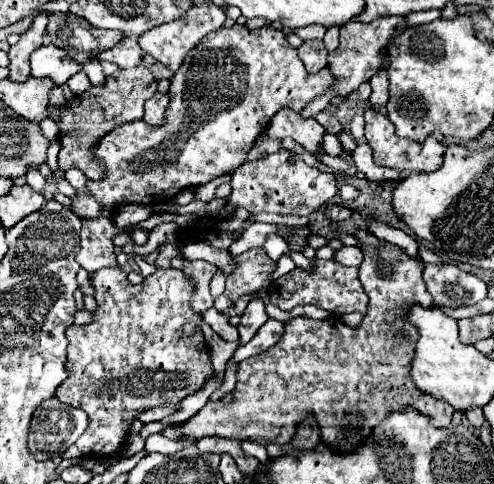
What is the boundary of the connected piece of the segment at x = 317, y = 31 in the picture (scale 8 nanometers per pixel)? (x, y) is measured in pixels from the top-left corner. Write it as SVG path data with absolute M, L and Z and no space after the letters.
M310 24L310 26L304 26L304 28L294 28L292 30L294 34L298 34L304 42L306 40L314 40L314 38L322 38L326 34L326 28L320 26L320 24Z

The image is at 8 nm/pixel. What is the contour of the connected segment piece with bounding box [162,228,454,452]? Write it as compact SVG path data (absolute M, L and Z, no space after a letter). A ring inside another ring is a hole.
M366 228L356 230L354 236L364 252L360 280L370 298L368 314L362 324L358 328L348 328L333 317L312 320L300 316L288 320L282 338L272 348L238 364L234 400L230 404L206 402L206 406L182 426L164 428L162 434L166 438L176 440L188 436L198 440L202 436L224 436L282 446L292 440L294 428L304 422L308 414L314 414L322 442L334 450L348 452L360 446L390 410L404 408L406 404L414 404L416 410L432 416L434 426L450 424L454 408L426 396L408 380L408 364L418 332L404 320L404 314L412 304L432 306L432 296L422 280L424 260L406 254L400 246L374 236ZM342 340L348 346L342 346Z

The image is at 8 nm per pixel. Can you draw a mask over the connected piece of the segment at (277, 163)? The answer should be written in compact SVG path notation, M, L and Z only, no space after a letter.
M278 150L274 154L266 154L264 158L242 164L232 176L232 194L228 196L228 204L232 208L246 208L248 212L274 212L274 214L296 214L310 216L316 208L328 202L338 194L338 186L334 174L320 172L318 168L310 168L304 160L300 160L294 152Z

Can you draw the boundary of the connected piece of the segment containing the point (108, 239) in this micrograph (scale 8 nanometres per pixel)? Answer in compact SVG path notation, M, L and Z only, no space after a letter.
M108 218L82 220L82 242L76 256L78 264L88 272L96 272L100 268L116 268L118 260L114 252L114 236L120 232L122 230L116 228Z

